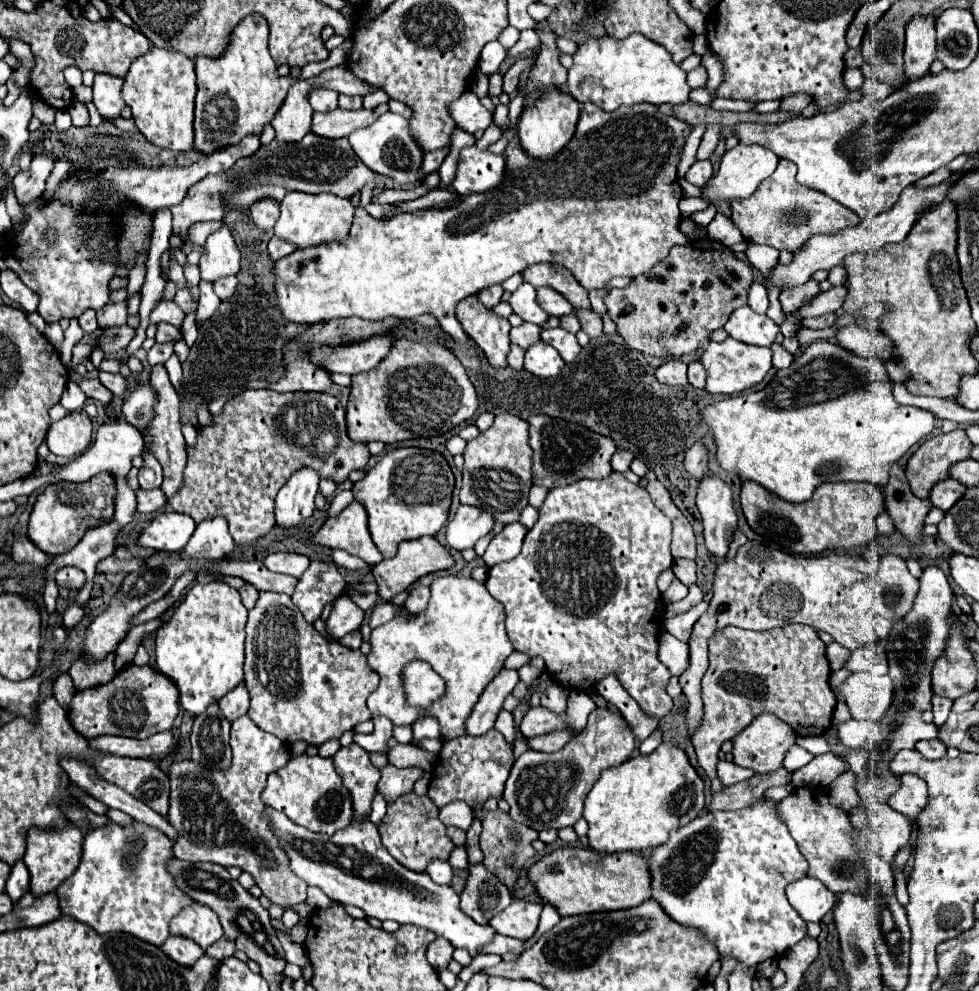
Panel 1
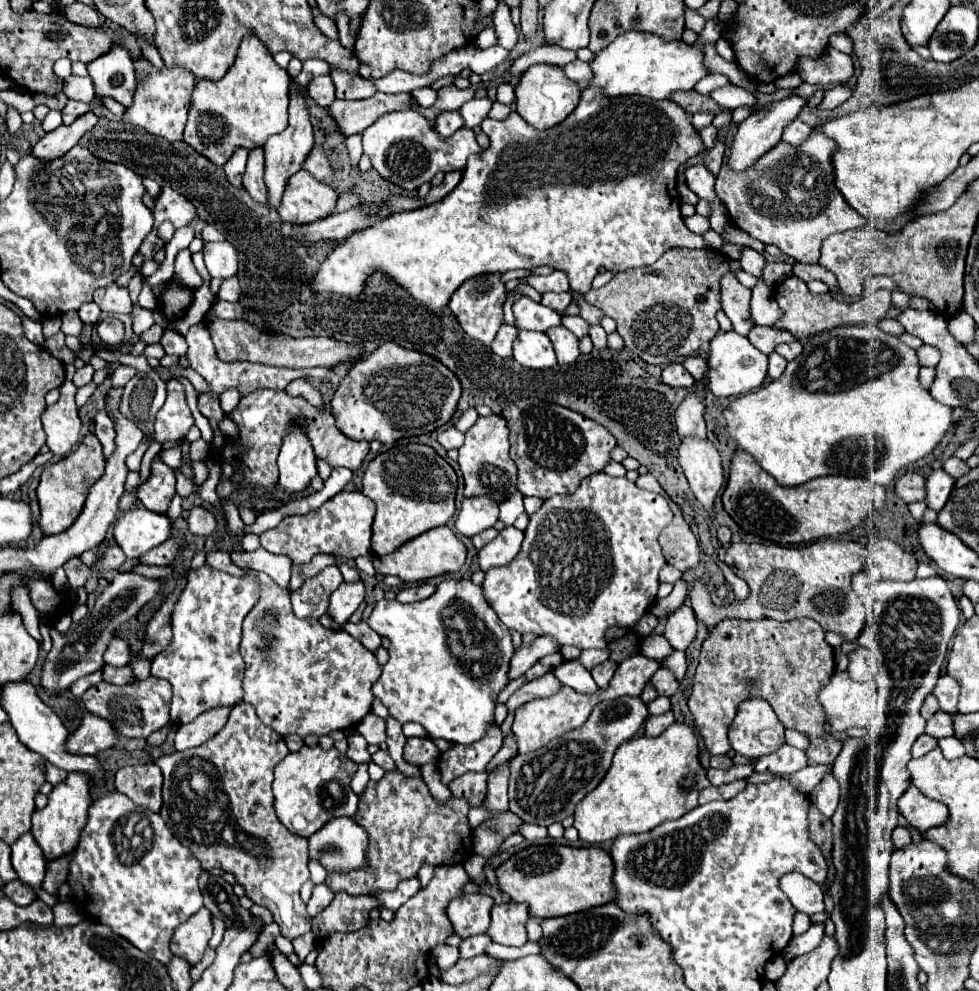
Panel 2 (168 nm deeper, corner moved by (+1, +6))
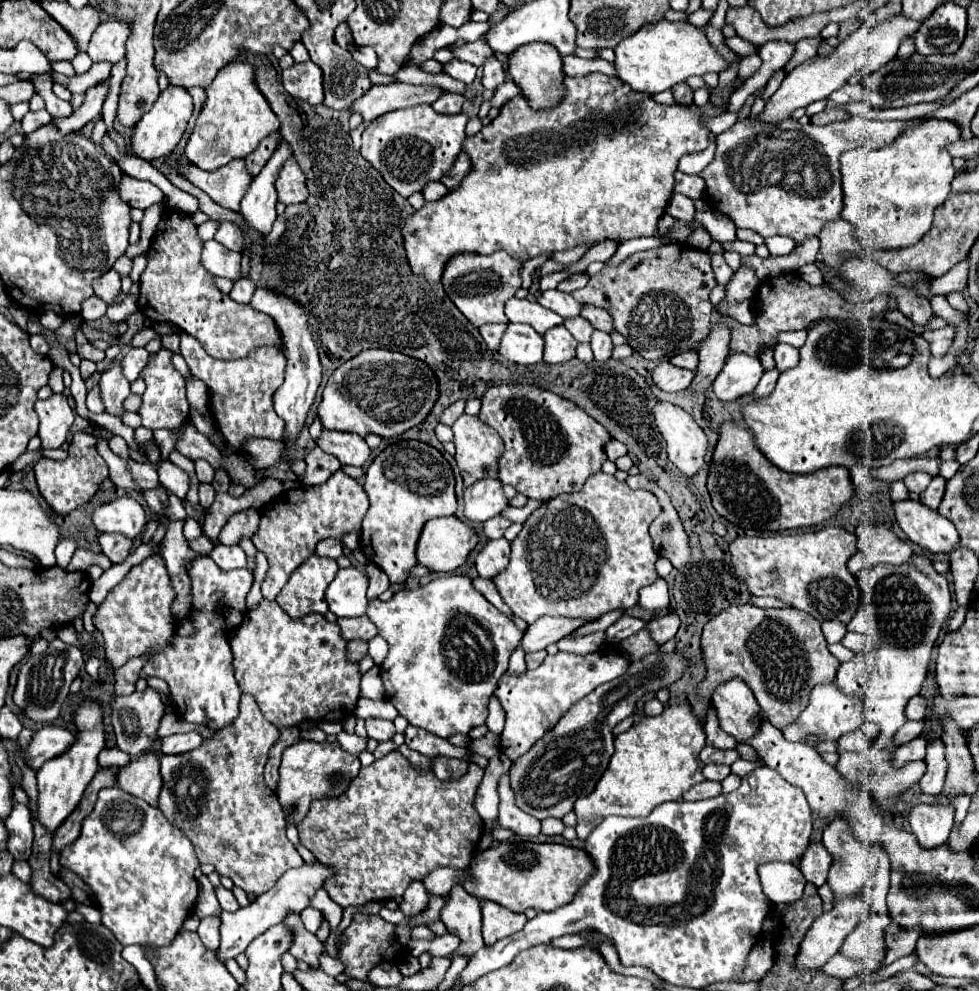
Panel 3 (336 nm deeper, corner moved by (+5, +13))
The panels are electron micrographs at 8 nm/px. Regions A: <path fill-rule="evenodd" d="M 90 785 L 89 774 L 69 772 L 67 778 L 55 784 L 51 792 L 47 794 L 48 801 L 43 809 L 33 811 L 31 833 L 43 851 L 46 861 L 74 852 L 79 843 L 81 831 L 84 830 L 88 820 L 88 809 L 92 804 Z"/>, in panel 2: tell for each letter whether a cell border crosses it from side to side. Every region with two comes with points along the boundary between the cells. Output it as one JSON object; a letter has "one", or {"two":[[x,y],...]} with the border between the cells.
{"A":"one"}

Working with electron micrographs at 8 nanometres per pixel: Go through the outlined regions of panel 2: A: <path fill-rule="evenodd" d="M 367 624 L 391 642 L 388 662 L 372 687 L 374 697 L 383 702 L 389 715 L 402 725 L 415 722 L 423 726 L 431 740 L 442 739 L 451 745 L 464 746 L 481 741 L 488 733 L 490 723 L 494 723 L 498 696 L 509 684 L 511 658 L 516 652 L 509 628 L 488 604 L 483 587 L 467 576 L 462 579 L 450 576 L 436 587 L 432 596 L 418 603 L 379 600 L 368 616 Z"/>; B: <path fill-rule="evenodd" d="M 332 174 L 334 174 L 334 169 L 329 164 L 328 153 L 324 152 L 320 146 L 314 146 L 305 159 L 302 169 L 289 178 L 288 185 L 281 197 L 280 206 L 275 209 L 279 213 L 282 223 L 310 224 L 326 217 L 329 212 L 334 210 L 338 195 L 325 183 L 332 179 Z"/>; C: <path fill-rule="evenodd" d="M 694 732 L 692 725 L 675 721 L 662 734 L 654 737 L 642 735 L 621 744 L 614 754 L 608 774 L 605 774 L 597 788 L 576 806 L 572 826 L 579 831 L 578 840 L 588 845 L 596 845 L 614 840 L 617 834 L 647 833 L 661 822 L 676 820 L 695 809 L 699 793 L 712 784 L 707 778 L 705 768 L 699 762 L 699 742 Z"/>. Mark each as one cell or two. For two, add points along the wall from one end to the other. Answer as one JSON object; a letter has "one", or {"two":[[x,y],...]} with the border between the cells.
{"A":"one","B":{"two":[[302,169],[306,169],[318,180],[324,182]]},"C":"one"}

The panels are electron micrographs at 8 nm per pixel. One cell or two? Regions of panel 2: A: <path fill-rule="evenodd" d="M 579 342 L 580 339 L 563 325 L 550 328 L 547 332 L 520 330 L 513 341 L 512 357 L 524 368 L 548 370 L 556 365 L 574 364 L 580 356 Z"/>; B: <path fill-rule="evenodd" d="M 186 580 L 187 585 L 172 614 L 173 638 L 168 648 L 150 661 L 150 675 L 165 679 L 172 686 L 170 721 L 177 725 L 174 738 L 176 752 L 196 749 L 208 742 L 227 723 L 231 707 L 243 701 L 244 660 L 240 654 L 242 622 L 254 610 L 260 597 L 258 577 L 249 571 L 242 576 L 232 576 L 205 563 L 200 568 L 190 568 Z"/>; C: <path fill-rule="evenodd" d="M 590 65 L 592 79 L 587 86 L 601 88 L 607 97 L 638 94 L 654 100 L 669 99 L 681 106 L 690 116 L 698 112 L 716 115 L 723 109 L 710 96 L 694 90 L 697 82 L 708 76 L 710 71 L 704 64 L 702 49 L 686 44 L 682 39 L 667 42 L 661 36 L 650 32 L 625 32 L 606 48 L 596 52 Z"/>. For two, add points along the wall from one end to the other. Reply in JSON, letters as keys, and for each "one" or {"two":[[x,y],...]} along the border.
{"A":{"two":[[544,332],[554,350],[558,364]]},"B":{"two":[[230,708],[220,706],[208,709],[188,723],[177,726]]},"C":{"two":[[693,89],[678,90],[667,98]]}}

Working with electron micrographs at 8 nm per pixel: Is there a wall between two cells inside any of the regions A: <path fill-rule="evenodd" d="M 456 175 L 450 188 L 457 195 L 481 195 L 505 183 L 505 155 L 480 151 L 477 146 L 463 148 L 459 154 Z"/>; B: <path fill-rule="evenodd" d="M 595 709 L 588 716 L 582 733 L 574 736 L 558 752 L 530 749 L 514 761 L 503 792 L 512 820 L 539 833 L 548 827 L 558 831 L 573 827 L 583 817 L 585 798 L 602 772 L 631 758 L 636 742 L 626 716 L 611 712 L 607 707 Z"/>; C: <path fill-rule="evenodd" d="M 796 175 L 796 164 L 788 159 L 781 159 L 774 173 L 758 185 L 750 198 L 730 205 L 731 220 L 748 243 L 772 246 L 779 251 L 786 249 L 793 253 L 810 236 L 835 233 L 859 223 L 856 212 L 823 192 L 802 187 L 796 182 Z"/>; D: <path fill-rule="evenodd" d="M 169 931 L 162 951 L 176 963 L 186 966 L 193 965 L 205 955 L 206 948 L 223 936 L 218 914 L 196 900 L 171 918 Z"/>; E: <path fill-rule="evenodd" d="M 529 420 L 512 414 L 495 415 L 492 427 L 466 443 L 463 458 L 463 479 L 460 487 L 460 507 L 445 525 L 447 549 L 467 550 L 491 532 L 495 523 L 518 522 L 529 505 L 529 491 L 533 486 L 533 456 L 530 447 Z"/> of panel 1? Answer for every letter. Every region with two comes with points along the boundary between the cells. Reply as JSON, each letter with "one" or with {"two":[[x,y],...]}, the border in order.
{"A":"one","B":"one","C":"one","D":{"two":[[170,935],[180,934],[190,937],[204,951]]},"E":{"two":[[460,505],[467,504],[480,507],[495,522]]}}

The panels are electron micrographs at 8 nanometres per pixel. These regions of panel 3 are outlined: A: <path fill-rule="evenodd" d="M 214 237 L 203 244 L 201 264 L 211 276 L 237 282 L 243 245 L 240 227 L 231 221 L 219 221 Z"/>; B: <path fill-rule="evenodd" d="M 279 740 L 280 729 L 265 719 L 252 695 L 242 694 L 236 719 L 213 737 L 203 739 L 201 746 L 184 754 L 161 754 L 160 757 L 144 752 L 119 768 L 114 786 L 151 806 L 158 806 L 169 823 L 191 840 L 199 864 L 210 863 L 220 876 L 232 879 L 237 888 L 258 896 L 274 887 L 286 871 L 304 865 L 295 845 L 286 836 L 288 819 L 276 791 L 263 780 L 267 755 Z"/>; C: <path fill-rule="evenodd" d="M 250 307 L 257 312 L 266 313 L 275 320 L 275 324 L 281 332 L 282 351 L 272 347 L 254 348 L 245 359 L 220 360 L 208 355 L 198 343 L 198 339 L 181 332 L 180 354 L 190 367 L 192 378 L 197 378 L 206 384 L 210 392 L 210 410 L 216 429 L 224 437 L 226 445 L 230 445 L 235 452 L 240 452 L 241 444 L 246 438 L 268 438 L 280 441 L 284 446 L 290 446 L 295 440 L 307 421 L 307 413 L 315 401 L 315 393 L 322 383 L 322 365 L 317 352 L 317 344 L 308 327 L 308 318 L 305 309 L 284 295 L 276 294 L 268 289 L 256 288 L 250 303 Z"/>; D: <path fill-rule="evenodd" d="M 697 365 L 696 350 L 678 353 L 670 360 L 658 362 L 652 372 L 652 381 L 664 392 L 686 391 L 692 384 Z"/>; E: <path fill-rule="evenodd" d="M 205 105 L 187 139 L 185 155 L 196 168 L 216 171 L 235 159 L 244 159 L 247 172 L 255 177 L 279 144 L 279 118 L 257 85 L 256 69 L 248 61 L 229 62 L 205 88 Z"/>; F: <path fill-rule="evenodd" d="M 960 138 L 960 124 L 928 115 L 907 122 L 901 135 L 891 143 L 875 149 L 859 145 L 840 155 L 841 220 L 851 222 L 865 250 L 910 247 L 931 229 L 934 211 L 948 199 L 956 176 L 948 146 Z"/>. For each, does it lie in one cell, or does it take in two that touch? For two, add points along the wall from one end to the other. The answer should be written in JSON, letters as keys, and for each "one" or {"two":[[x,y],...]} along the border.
{"A":{"two":[[214,240],[221,242],[231,250],[241,252]]},"B":{"two":[[159,757],[161,788],[157,798],[158,805]]},"C":{"two":[[282,351],[285,357],[284,376],[271,397],[273,410],[283,422],[282,441]]},"D":{"two":[[669,362],[681,366],[693,370]]},"E":{"two":[[277,132],[269,134],[254,150],[243,158]]},"F":"one"}

